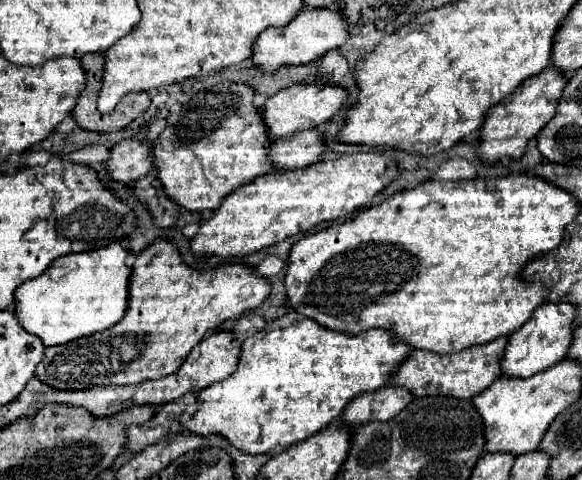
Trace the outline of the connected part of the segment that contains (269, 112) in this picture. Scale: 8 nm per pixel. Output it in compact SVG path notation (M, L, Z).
M301 82L301 84L293 84L289 88L279 90L275 96L271 96L267 100L267 104L263 106L263 118L265 124L269 128L269 136L273 140L289 136L293 132L303 132L307 128L317 128L321 122L327 122L331 116L335 116L349 98L349 90L343 86L335 86L335 84L327 84L327 82Z

